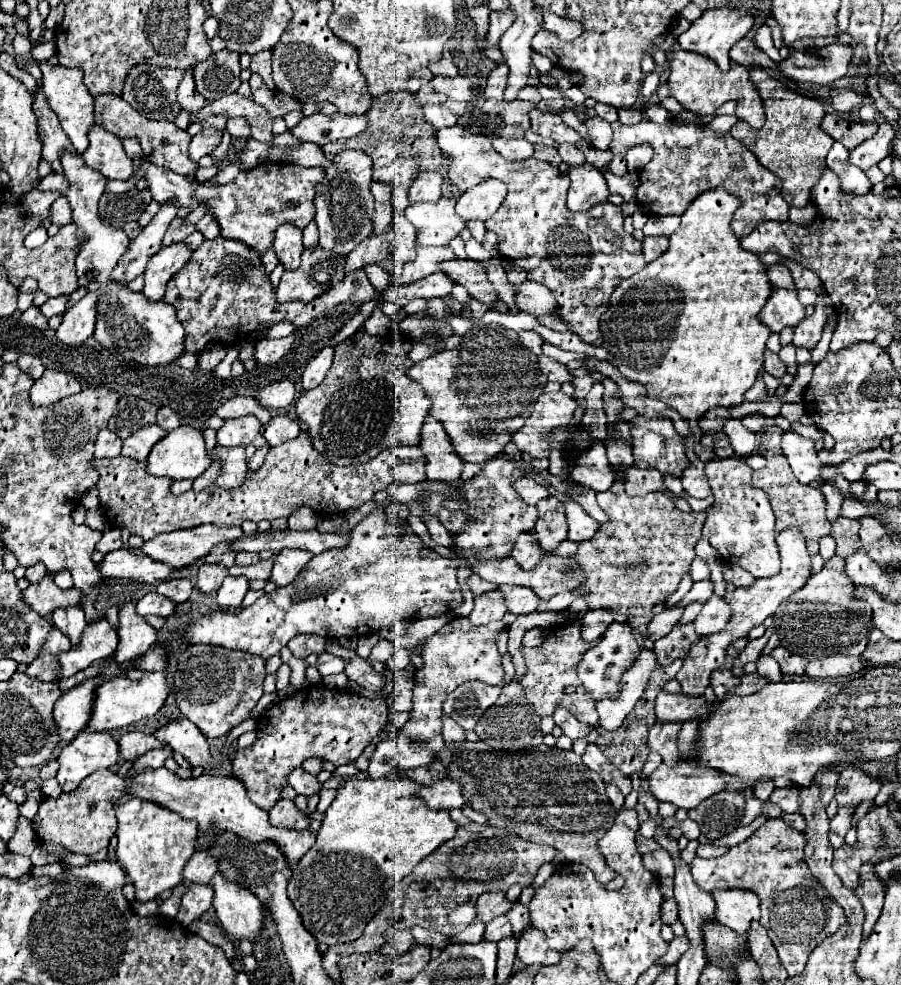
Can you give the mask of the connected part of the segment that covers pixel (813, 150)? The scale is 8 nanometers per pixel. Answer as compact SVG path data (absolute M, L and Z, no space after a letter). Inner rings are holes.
M774 79L760 85L760 97L766 109L764 127L755 129L747 122L739 120L730 129L730 133L738 141L742 141L768 171L782 179L782 197L784 201L788 201L788 205L806 207L806 203L810 201L810 189L822 177L826 169L826 155L832 147L832 137L828 137L820 127L826 109L820 101L808 99Z

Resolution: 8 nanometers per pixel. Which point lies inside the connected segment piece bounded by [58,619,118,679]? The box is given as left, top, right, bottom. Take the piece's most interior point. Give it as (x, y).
(98, 641)

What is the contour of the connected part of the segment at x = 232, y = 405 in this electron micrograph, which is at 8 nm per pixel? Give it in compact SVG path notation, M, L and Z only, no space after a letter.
M234 397L234 399L228 399L220 405L220 409L216 409L216 415L222 417L222 419L236 419L236 417L242 417L242 415L254 415L258 417L262 423L268 423L270 421L270 411L260 407L256 399L252 397Z

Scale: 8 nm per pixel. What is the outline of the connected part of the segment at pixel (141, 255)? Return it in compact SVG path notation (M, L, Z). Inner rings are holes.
M162 203L160 211L150 221L150 225L146 225L140 231L140 235L130 241L128 251L124 253L124 257L120 257L118 265L114 267L114 273L110 275L110 279L114 283L130 283L132 279L136 279L138 275L144 273L150 257L160 251L162 237L168 229L170 221L176 217L176 213L178 213L176 205Z

